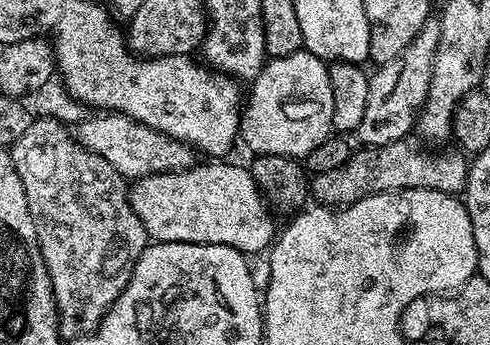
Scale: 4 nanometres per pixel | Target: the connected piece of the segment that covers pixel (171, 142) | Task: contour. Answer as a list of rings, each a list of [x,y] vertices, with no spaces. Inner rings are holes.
[[[108,111],[87,115],[75,126],[77,142],[87,151],[95,151],[95,155],[107,159],[115,171],[119,171],[126,179],[136,179],[155,175],[156,173],[174,173],[180,169],[189,169],[195,163],[195,150],[191,145],[184,145],[179,139],[173,139],[131,119],[122,113]]]

